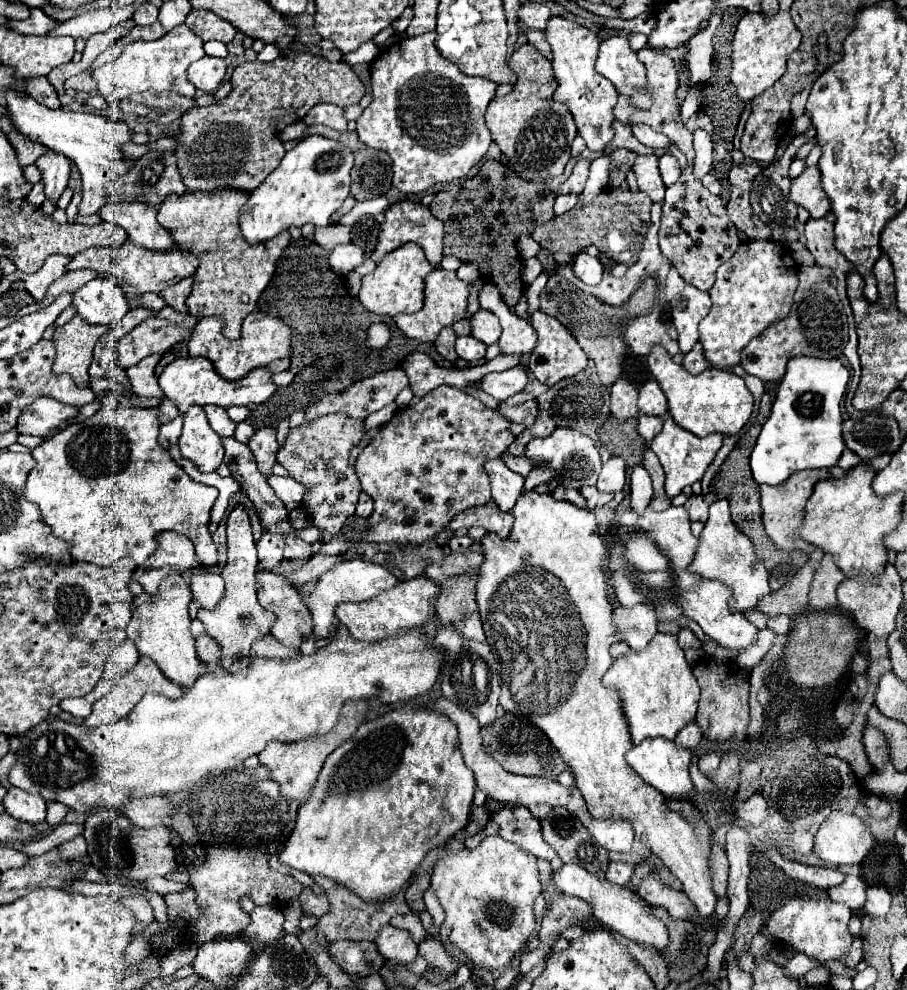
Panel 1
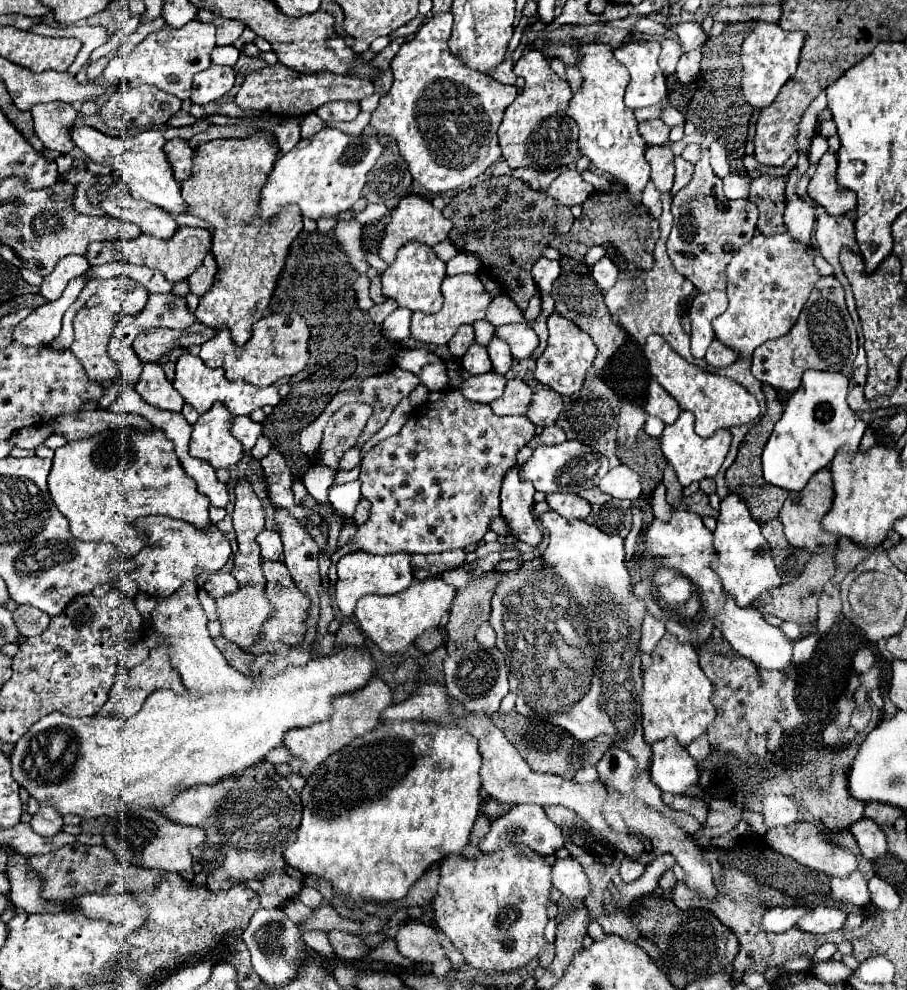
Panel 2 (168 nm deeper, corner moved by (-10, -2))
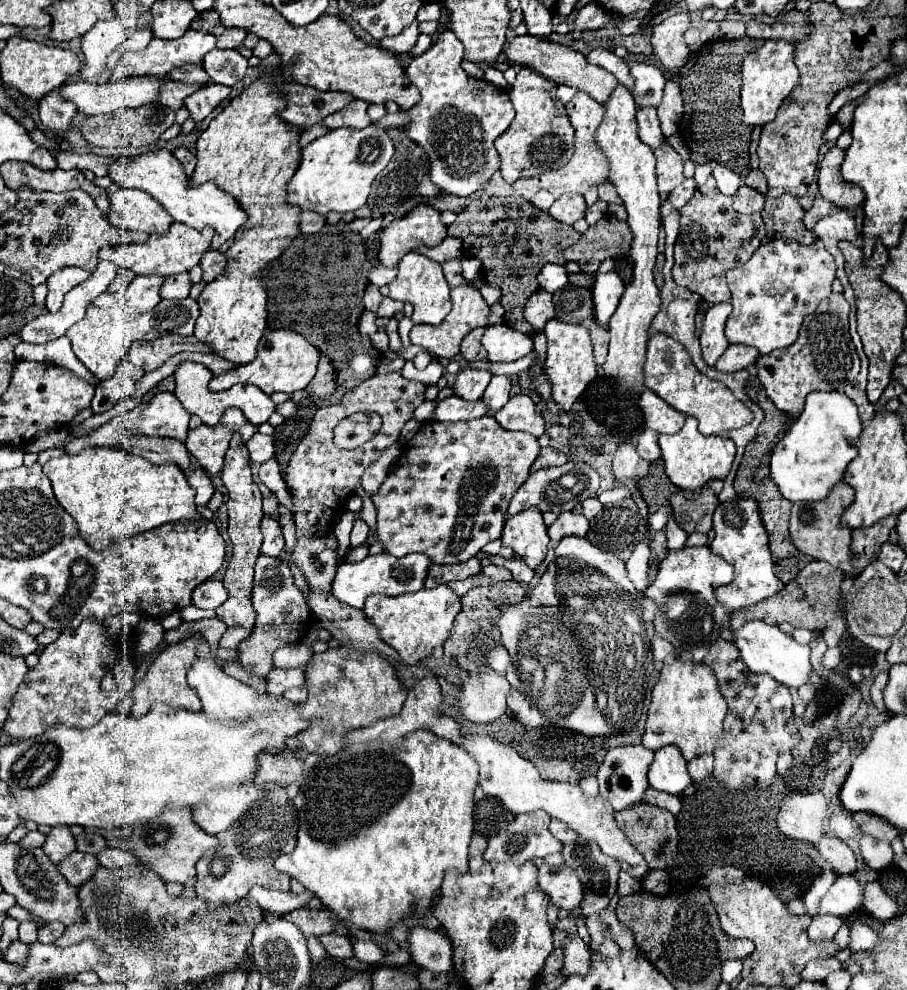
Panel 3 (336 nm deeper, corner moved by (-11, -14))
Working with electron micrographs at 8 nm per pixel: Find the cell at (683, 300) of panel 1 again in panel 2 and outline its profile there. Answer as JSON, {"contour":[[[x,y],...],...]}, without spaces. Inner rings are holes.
{"contour":[[[725,290],[715,292],[699,292],[689,308],[691,318],[691,352],[695,358],[705,358],[705,352],[715,338],[715,332],[711,328],[713,318],[723,314],[727,310],[727,294]]]}

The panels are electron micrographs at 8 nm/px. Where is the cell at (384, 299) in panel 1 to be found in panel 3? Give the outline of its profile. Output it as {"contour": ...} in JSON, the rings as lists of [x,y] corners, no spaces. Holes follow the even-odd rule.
{"contour":[[[408,252],[398,266],[398,276],[388,284],[388,288],[390,288],[388,296],[392,300],[410,302],[414,306],[412,314],[414,324],[440,324],[450,312],[450,286],[442,274],[442,268],[438,262],[426,258],[424,254]]]}

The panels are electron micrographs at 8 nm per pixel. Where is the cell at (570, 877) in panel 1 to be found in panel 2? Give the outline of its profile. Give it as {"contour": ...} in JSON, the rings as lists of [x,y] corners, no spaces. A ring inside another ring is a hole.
{"contour":[[[565,858],[553,864],[551,868],[553,874],[553,886],[567,898],[571,900],[583,900],[589,894],[589,880],[587,874],[583,872],[581,864],[575,862],[575,858]]]}

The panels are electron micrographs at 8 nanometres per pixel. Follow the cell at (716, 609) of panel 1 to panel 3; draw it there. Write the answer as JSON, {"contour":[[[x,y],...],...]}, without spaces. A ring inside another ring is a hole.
{"contour":[[[746,622],[742,628],[734,630],[736,648],[740,650],[742,660],[752,672],[770,674],[774,680],[788,688],[800,688],[802,684],[810,682],[812,666],[810,666],[810,648],[798,644],[792,636],[784,634],[778,626],[768,626],[764,622]]]}

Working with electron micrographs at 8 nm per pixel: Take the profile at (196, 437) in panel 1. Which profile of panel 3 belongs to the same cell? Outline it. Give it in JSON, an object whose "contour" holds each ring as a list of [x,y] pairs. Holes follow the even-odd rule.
{"contour":[[[228,408],[216,426],[202,424],[196,430],[190,430],[186,448],[210,476],[216,476],[222,470],[224,454],[228,450],[234,432],[242,434],[242,442],[248,442],[257,431],[258,427],[250,424],[240,410]]]}

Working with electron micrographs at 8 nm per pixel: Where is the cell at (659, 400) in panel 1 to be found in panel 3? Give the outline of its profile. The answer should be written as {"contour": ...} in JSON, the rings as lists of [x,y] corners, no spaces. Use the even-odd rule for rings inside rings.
{"contour":[[[644,390],[644,394],[640,396],[640,406],[644,412],[646,428],[650,428],[658,434],[676,434],[686,420],[684,414],[680,414],[678,410],[668,406],[652,390]]]}

